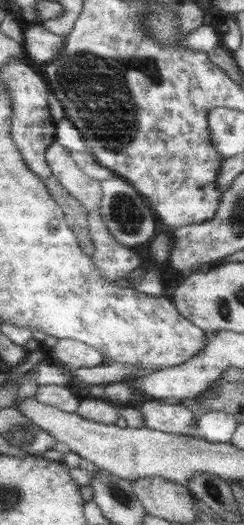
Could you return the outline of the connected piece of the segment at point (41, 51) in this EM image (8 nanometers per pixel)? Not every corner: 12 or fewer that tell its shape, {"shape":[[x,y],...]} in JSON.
{"shape":[[41,23],[24,25],[23,49],[33,64],[52,61],[64,36]]}

